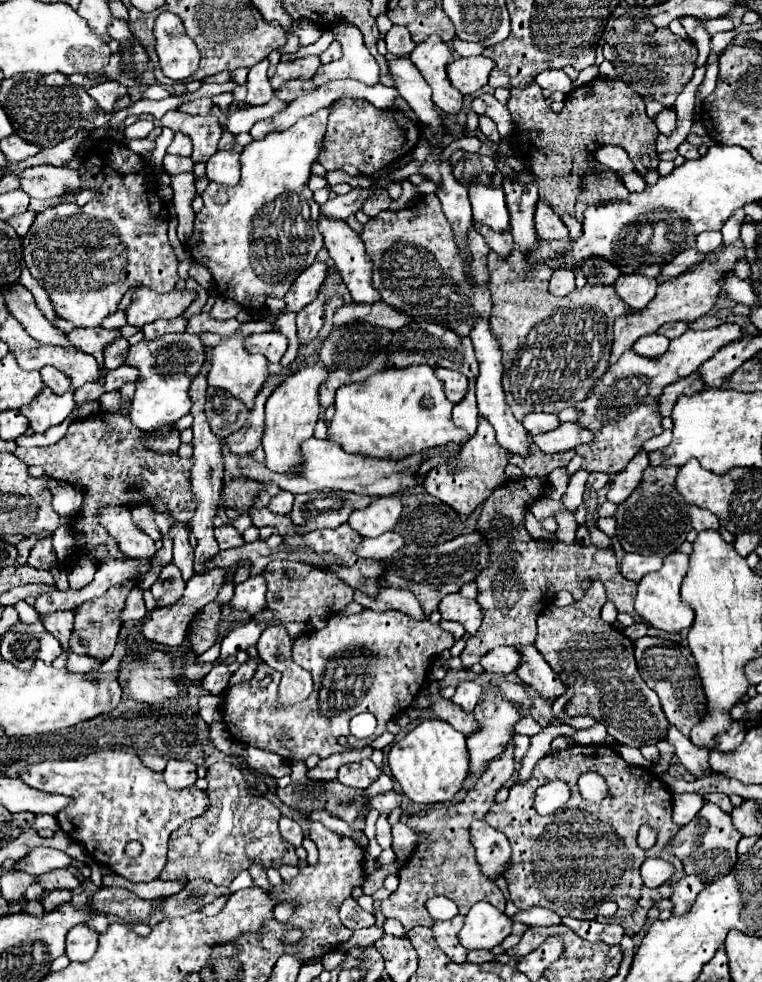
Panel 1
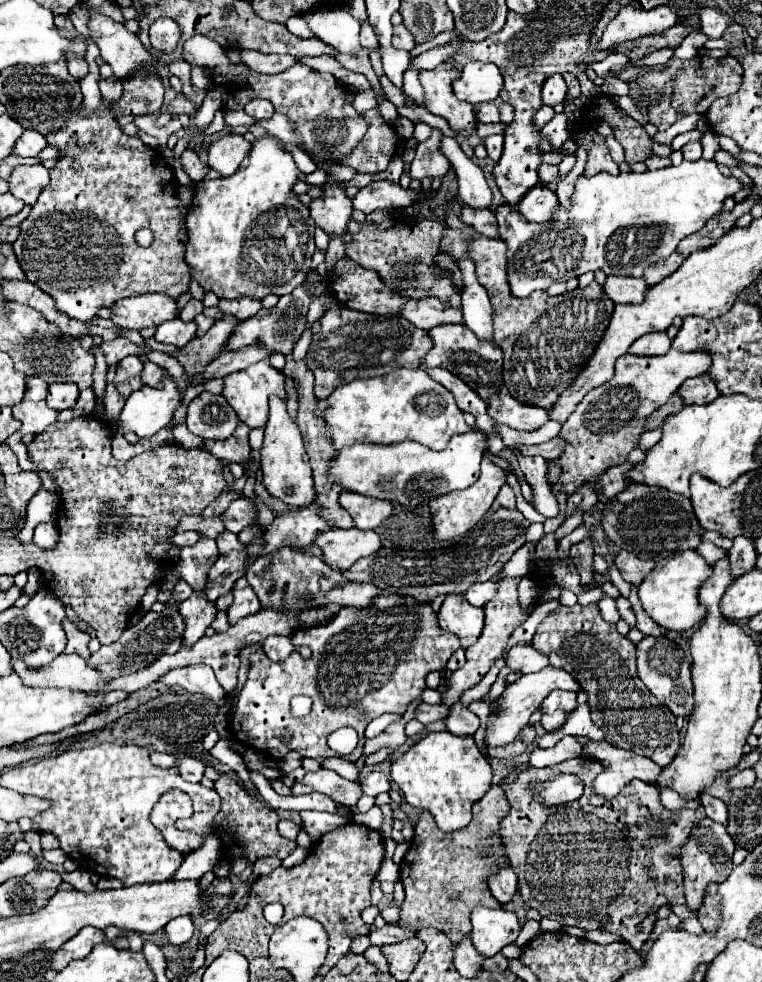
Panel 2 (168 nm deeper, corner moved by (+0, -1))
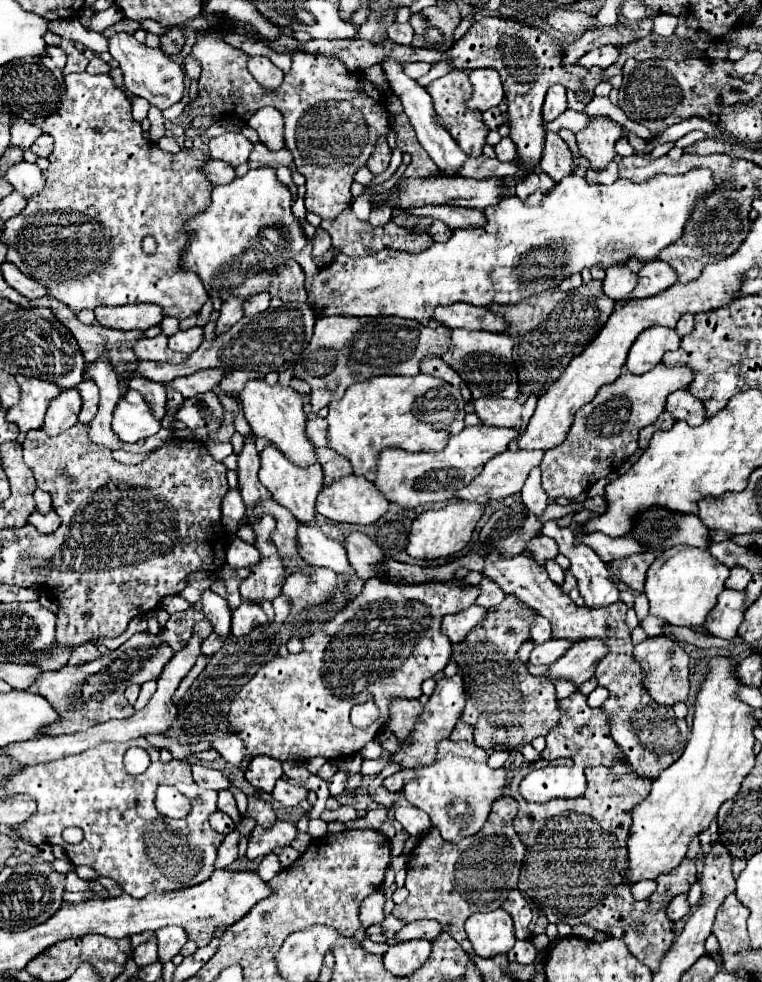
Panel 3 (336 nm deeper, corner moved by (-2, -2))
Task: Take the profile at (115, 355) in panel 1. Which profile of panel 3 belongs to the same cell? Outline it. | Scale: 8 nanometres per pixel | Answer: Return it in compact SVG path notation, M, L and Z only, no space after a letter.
M133 374L129 378L129 388L139 390L143 396L147 396L147 402L151 402L151 406L155 406L155 410L159 410L159 418L163 418L163 414L165 414L165 386L163 384Z

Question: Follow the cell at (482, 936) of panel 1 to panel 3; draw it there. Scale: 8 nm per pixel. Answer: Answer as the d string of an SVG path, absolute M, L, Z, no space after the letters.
M501 908L493 912L471 914L465 922L465 930L473 944L473 952L483 958L507 954L517 940L513 920Z

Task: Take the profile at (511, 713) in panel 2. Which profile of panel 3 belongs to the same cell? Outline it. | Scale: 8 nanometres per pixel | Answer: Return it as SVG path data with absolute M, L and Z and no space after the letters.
M595 640L577 642L559 660L549 664L547 672L541 674L541 678L553 684L557 680L567 680L567 682L573 682L575 686L581 686L583 682L593 678L595 662L599 662L603 654L607 654L607 650L603 650L601 642L595 642Z

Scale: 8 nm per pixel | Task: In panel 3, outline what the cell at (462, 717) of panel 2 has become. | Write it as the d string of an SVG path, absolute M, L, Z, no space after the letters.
M459 720L457 726L453 728L453 732L451 732L449 738L451 738L453 742L461 742L461 740L473 742L473 726L467 724L467 722L463 722L463 720Z

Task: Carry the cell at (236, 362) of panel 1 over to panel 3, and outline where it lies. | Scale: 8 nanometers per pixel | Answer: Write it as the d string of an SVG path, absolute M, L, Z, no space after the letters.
M253 378L253 380L245 382L245 388L239 394L239 400L243 404L245 420L249 422L255 436L263 436L269 442L273 442L297 466L309 466L317 460L313 454L313 444L305 438L307 418L303 412L301 396L291 386L283 386L279 382L267 384L265 378Z

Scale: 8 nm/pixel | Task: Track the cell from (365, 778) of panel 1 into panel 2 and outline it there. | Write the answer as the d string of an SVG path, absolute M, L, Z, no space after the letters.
M371 771L359 783L361 783L361 789L363 789L365 795L377 795L377 793L383 793L383 791L391 789L391 785L387 787L387 775L383 775L379 771Z

